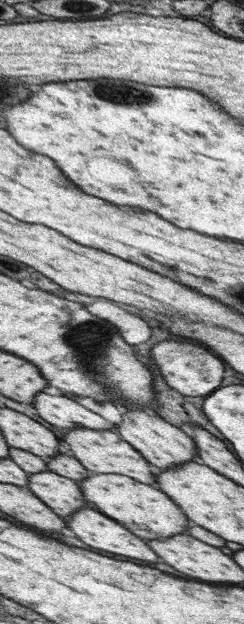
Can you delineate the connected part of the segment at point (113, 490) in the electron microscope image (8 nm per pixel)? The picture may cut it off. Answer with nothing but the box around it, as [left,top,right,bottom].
[79,474,187,539]

